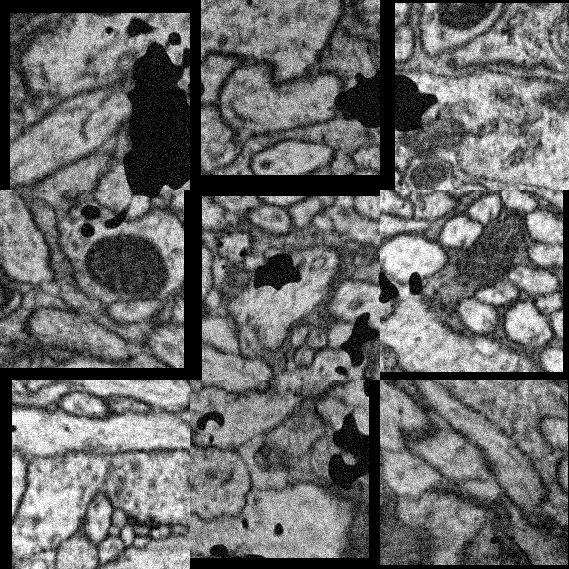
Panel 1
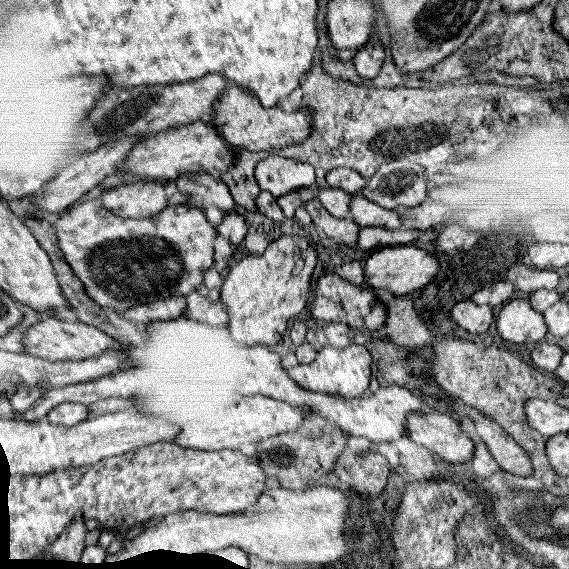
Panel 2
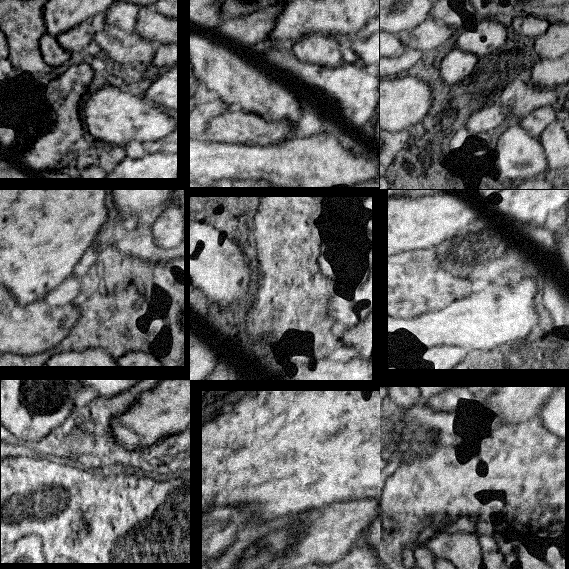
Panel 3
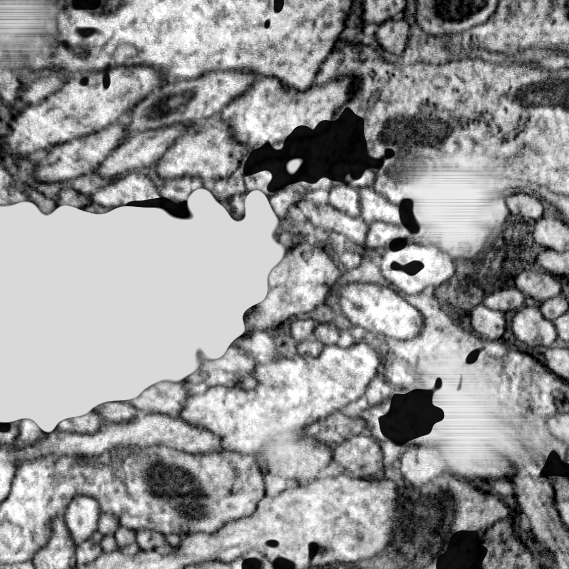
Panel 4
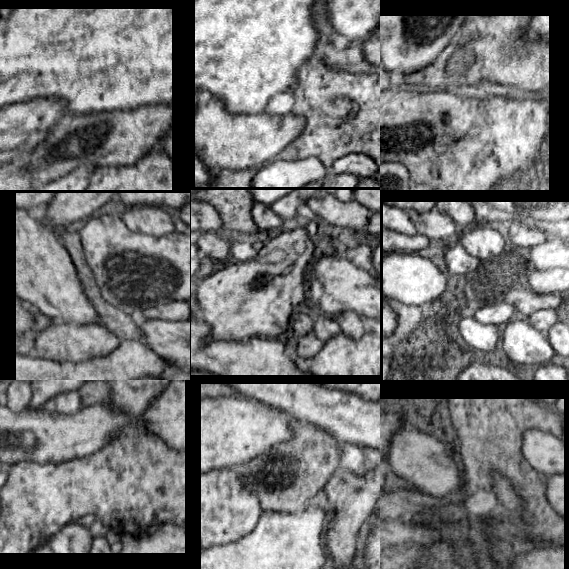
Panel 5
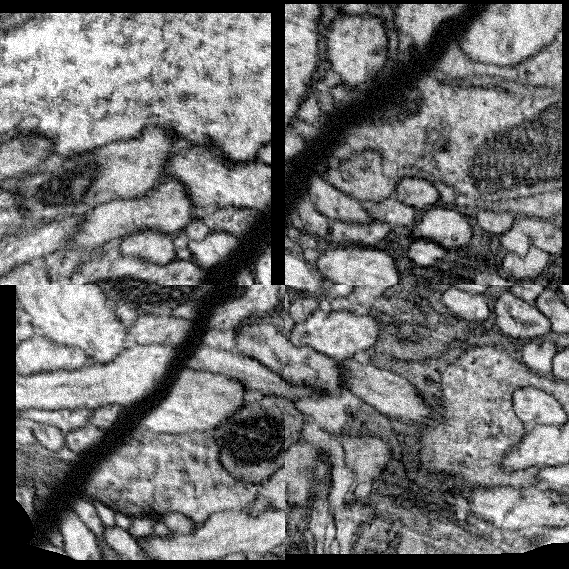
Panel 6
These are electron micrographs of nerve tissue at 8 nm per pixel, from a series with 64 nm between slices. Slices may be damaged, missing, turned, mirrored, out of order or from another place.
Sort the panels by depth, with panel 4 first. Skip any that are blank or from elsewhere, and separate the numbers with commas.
4, 1, 2, 5, 3, 6

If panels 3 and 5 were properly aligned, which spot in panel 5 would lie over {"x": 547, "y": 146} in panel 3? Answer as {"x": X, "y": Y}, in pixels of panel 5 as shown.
{"x": 552, "y": 340}

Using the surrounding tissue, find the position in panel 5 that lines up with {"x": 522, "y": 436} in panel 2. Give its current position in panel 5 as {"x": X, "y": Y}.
{"x": 525, "y": 473}

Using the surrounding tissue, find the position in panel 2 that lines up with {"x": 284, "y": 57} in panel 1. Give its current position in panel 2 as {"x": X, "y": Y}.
{"x": 277, "y": 79}

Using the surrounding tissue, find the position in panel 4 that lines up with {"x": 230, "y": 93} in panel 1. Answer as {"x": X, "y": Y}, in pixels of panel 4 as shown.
{"x": 228, "y": 113}

